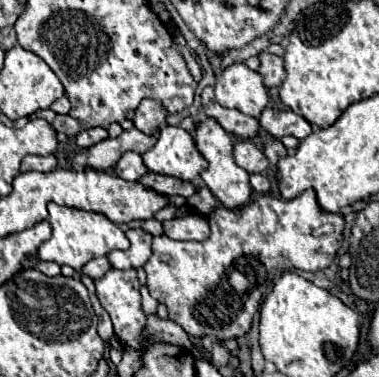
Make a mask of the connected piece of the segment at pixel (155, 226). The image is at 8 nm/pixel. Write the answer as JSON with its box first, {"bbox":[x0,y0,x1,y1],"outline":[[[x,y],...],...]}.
{"bbox":[129,218,163,236],"outline":[[[155,218],[143,220],[143,222],[135,220],[135,222],[131,222],[129,226],[131,226],[131,228],[141,228],[141,230],[145,230],[145,232],[149,232],[151,236],[161,236],[161,234],[163,234],[163,226],[161,226],[161,222],[155,220]]]}

